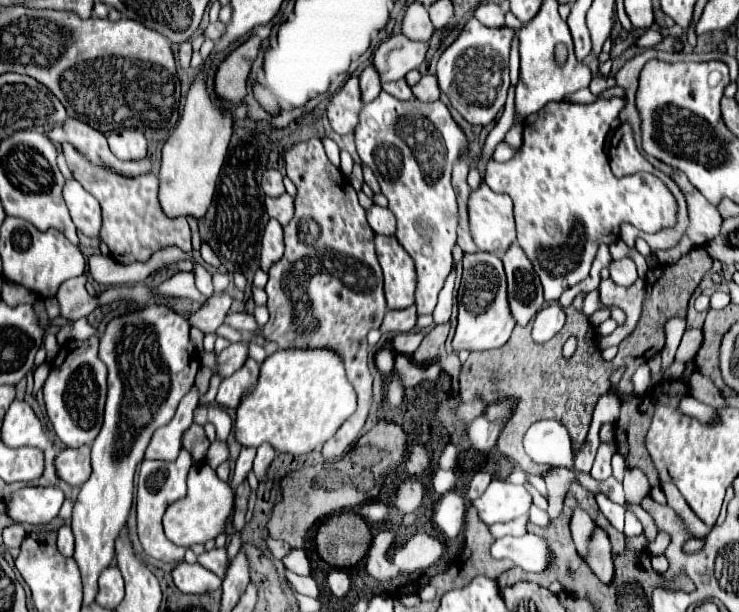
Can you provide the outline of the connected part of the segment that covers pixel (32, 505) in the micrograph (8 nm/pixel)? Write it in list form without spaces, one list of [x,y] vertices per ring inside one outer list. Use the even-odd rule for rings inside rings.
[[[24,487],[6,501],[6,515],[16,523],[46,525],[64,503],[64,493],[58,487]]]

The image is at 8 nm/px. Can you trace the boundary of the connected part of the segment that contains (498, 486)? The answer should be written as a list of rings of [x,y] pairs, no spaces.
[[[492,479],[482,497],[472,501],[478,511],[478,517],[486,523],[512,521],[524,513],[528,513],[532,497],[526,493],[522,485],[512,485],[508,481]]]

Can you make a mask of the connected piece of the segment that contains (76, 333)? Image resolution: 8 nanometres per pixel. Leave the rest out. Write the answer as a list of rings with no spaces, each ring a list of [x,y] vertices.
[[[83,317],[77,322],[74,322],[70,338],[82,341],[88,339],[88,337],[91,337],[92,335],[97,336],[97,334],[97,329],[88,323],[87,318]]]

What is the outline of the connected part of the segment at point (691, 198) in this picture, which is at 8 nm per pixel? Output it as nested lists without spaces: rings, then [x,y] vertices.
[[[666,167],[666,173],[674,179],[674,183],[682,189],[682,193],[686,197],[686,205],[688,205],[688,229],[686,229],[686,237],[682,237],[682,241],[678,241],[678,245],[674,249],[654,251],[654,255],[658,257],[660,263],[674,263],[684,253],[688,253],[692,247],[702,247],[714,235],[718,235],[720,225],[722,225],[722,217],[720,217],[718,209],[714,205],[710,205],[702,197],[702,193],[698,193],[698,189],[694,189],[690,185],[690,181],[686,179],[686,175],[682,175],[680,171],[668,169],[668,167]]]

